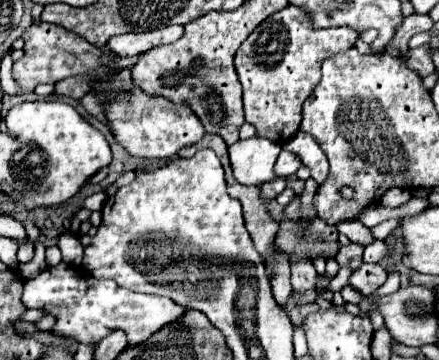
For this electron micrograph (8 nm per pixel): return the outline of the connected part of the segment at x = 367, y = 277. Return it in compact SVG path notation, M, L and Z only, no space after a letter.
M363 263L361 269L357 269L351 275L349 285L361 295L371 295L375 289L379 289L385 283L385 279L387 271L379 263Z

